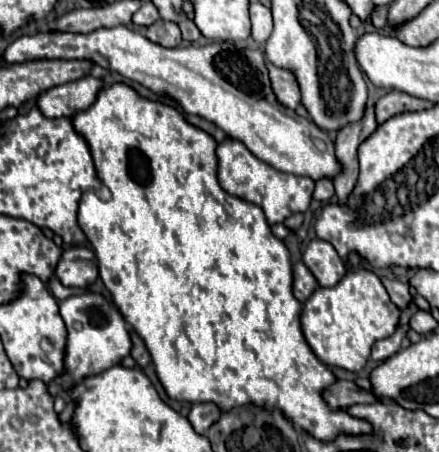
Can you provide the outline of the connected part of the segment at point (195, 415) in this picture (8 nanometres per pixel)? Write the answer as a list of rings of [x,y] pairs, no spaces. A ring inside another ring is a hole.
[[[196,403],[190,409],[188,421],[192,423],[196,433],[204,435],[220,419],[220,415],[222,415],[222,411],[220,411],[220,407],[216,403]]]

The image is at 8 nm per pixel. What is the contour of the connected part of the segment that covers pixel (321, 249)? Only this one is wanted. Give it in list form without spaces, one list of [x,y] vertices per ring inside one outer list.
[[[314,239],[306,247],[302,261],[322,287],[332,287],[346,275],[346,263],[338,257],[336,249],[322,239]]]

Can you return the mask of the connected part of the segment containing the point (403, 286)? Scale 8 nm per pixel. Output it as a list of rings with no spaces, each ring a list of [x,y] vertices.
[[[382,277],[382,283],[384,283],[384,287],[386,287],[386,291],[388,291],[390,299],[392,299],[392,303],[398,309],[404,311],[408,307],[408,299],[412,299],[412,295],[408,291],[408,283],[402,283],[398,279],[386,279],[386,277]]]

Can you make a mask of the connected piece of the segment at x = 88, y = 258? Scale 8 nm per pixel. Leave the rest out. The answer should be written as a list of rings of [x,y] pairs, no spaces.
[[[66,247],[58,267],[56,277],[66,287],[88,287],[98,279],[98,261],[90,247]]]

